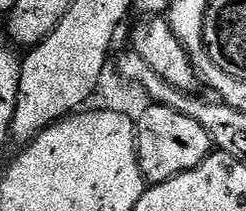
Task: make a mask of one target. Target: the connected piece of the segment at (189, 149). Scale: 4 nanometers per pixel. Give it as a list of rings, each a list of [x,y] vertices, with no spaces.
[[[151,104],[135,122],[137,128],[137,159],[146,183],[166,182],[199,164],[214,149],[211,136],[191,120],[191,116],[181,115],[169,107]]]

